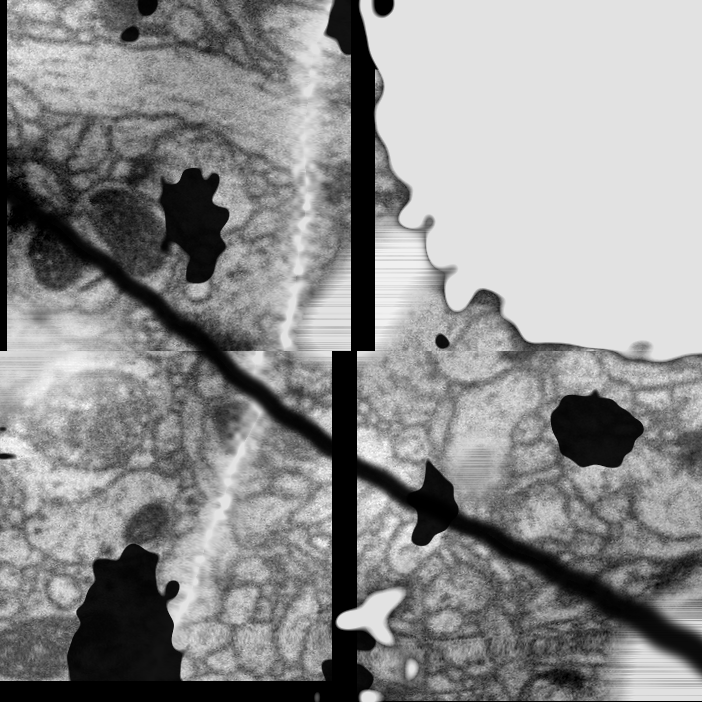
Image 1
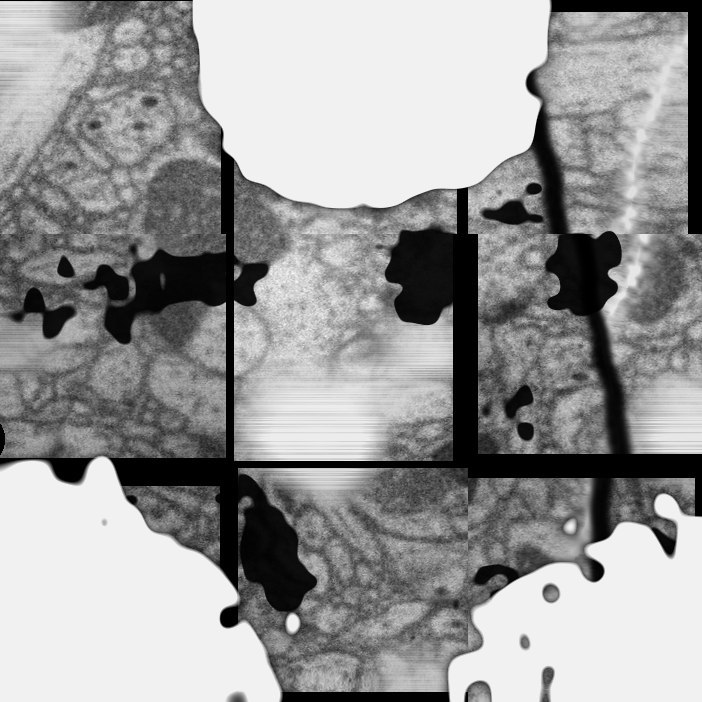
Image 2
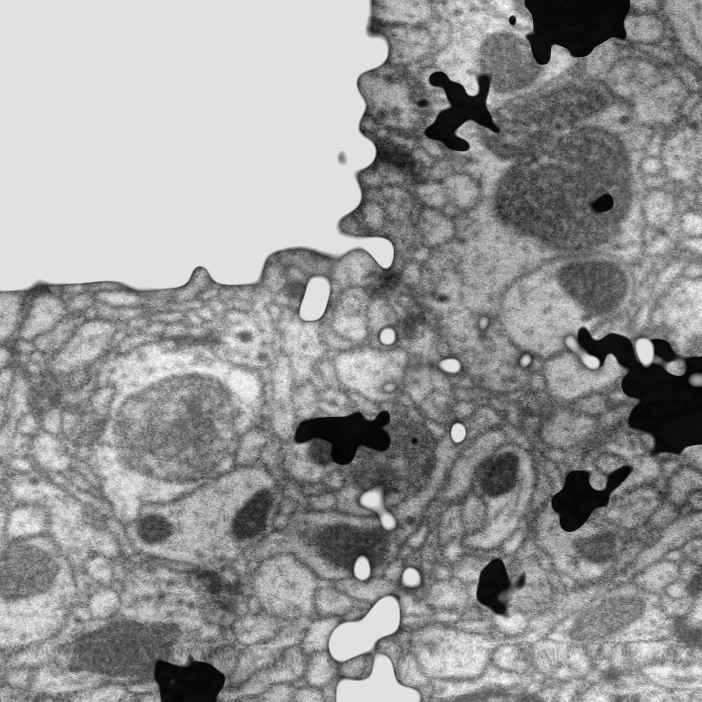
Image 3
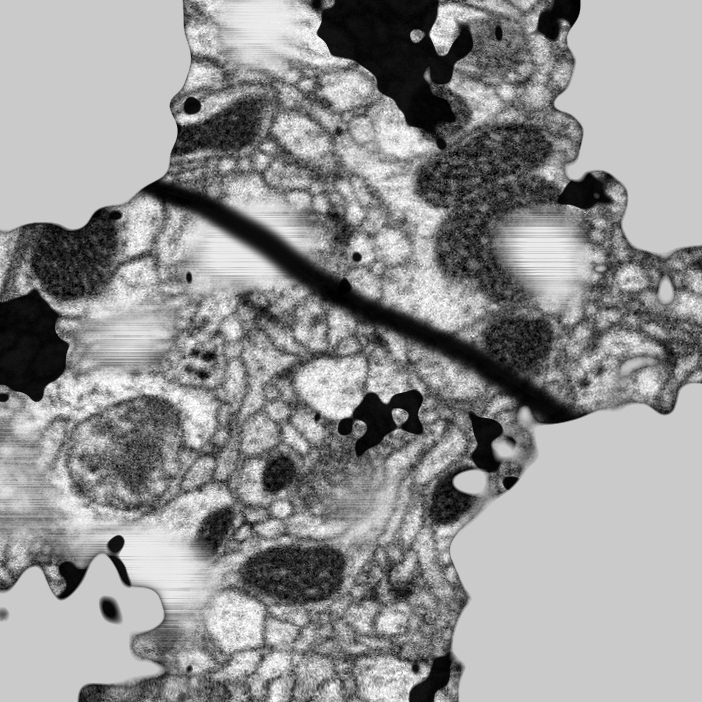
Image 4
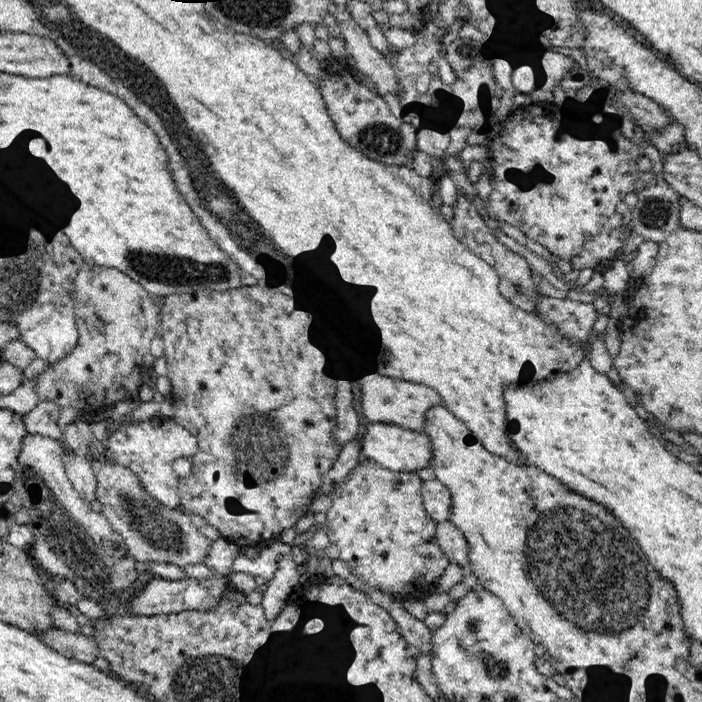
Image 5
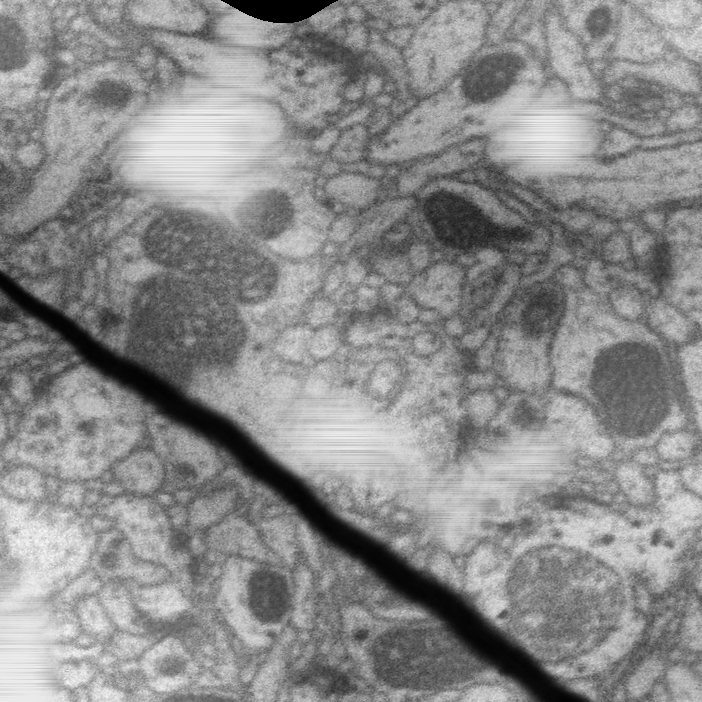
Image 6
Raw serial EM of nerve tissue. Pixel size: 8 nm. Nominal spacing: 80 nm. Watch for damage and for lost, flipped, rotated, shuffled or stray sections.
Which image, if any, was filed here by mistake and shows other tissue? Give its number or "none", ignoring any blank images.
5

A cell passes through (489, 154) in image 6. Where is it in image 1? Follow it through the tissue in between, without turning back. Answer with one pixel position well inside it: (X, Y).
(183, 25)

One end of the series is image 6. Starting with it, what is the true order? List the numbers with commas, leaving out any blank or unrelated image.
6, 4, 3, 2, 1

